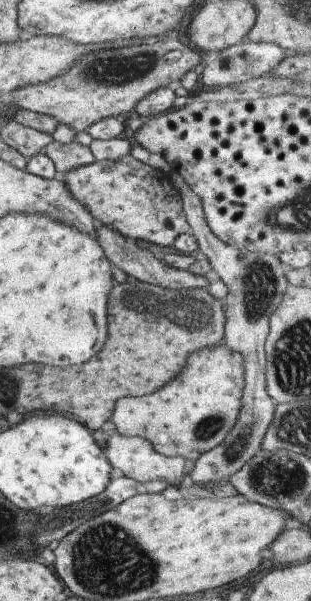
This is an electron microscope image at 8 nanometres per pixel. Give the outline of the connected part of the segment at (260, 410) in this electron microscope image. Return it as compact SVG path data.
M171 171L167 175L170 184L181 196L183 213L190 227L190 234L197 242L199 254L207 259L212 276L218 277L227 288L227 295L222 300L224 318L222 342L229 349L238 351L243 358L244 386L236 422L220 444L202 453L195 460L193 471L187 476L187 482L206 487L218 482L224 483L225 479L238 472L242 465L246 464L246 461L261 448L262 437L276 405L264 390L264 343L268 332L267 320L280 302L288 282L283 276L286 268L274 256L239 249L216 238L203 219L200 199L188 188L178 173Z

